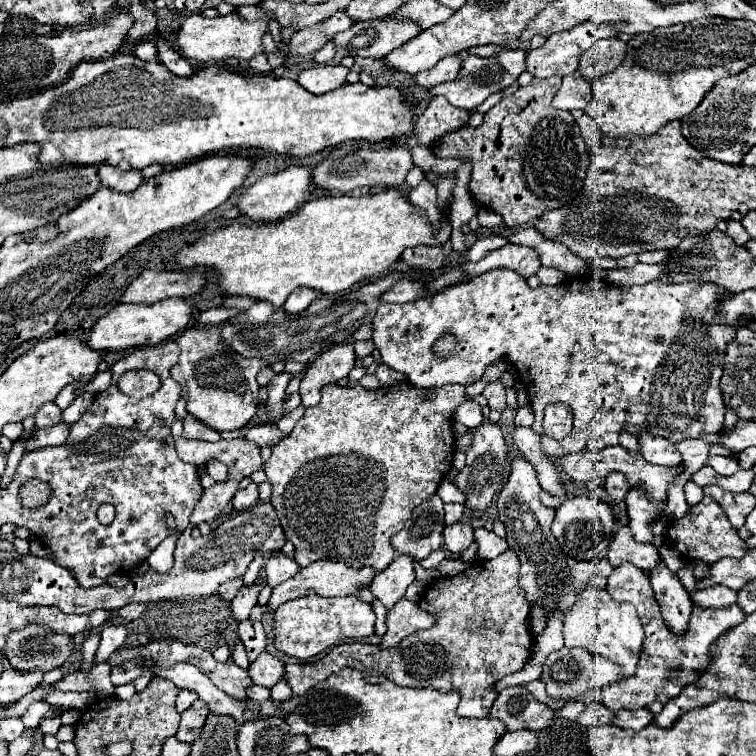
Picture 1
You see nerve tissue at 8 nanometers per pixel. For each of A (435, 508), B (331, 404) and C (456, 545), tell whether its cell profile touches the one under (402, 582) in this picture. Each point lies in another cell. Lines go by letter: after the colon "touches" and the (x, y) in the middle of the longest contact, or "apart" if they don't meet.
A: touches (406, 555)
B: touches (387, 565)
C: apart

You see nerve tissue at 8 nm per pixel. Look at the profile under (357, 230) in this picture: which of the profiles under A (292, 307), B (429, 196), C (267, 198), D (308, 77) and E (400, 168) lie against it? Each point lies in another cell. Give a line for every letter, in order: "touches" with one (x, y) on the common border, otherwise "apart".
A: touches (302, 287)
B: touches (426, 216)
C: touches (283, 217)
D: apart
E: touches (341, 192)

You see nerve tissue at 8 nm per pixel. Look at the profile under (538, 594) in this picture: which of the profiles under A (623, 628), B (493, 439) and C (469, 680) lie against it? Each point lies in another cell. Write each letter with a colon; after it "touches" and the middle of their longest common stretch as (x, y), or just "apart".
A: touches (576, 600)
B: touches (507, 479)
C: touches (518, 577)

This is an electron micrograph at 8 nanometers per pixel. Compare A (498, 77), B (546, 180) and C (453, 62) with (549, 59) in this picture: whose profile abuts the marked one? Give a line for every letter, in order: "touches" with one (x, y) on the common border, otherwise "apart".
A: touches (525, 60)
B: touches (547, 77)
C: apart

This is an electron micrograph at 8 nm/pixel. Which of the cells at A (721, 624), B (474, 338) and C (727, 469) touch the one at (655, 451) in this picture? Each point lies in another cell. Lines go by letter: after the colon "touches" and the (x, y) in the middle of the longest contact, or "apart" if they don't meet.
A: apart
B: touches (657, 435)
C: apart

